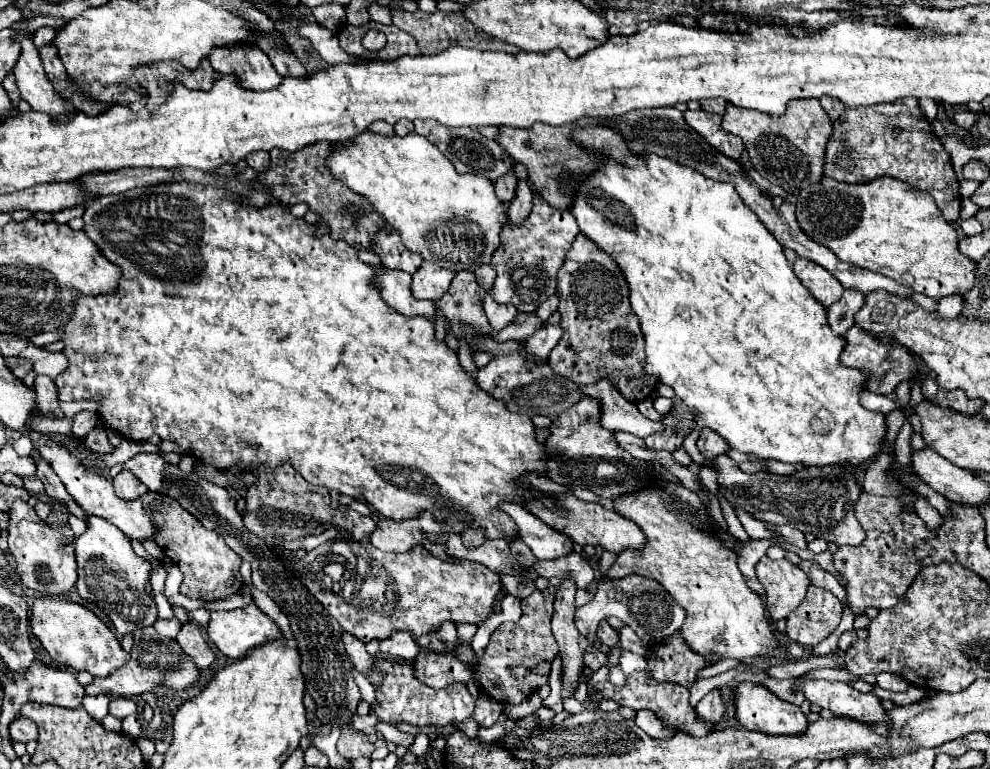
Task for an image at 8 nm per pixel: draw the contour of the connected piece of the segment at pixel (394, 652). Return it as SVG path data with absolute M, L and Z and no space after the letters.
M398 630L390 638L380 642L380 652L394 660L410 662L418 654L418 650L420 650L420 646L414 642L414 636L406 630Z

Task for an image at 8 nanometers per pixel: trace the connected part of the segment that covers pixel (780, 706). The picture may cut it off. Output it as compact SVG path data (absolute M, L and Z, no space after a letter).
M740 682L734 690L734 706L736 706L736 720L742 728L764 732L764 734L802 734L808 726L806 716L800 712L798 706L780 700L776 694L772 694L768 688L752 684L752 682Z

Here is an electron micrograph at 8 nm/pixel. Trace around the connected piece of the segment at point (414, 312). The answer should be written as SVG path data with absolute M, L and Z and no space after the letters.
M372 266L374 286L382 294L382 300L406 318L424 316L428 322L436 324L436 302L432 300L414 300L412 298L412 276L402 270L390 270L386 266Z

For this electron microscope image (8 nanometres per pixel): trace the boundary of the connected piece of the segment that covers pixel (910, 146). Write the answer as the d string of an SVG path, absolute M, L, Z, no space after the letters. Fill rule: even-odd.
M822 96L820 104L834 126L830 142L826 144L824 176L848 184L866 184L878 176L892 176L902 182L908 182L918 190L928 192L946 222L958 220L962 198L958 192L960 184L952 168L950 154L936 138L916 98L905 97L896 102L848 108L838 98ZM894 128L900 128L898 136L892 134Z

